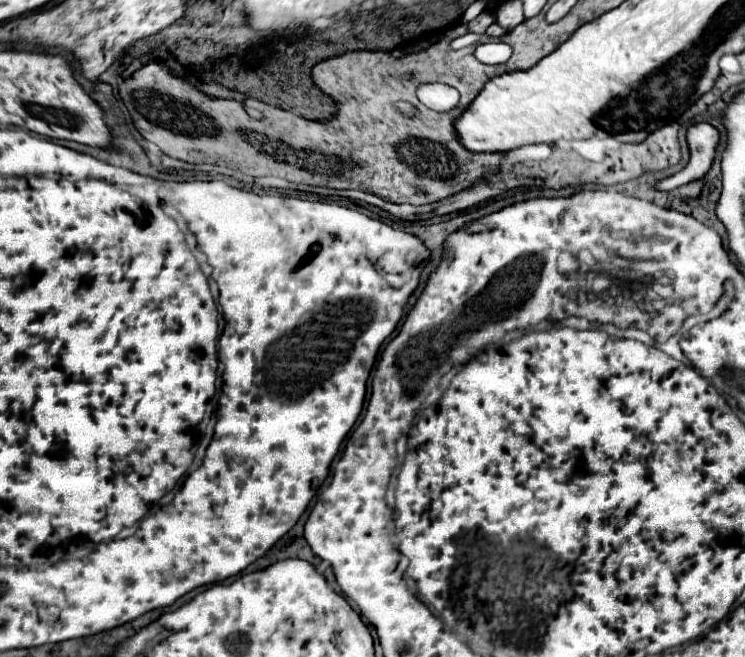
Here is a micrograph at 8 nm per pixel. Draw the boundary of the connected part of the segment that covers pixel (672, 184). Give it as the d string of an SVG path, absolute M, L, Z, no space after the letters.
M708 122L692 124L688 128L690 162L678 174L662 180L658 184L658 190L674 190L678 186L702 180L708 174L708 170L710 170L710 166L714 162L718 140L720 140L720 132L712 124L708 124Z

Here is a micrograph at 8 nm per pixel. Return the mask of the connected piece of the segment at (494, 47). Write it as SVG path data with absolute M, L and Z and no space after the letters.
M486 42L476 46L476 58L482 64L502 64L510 58L512 48L504 42Z

